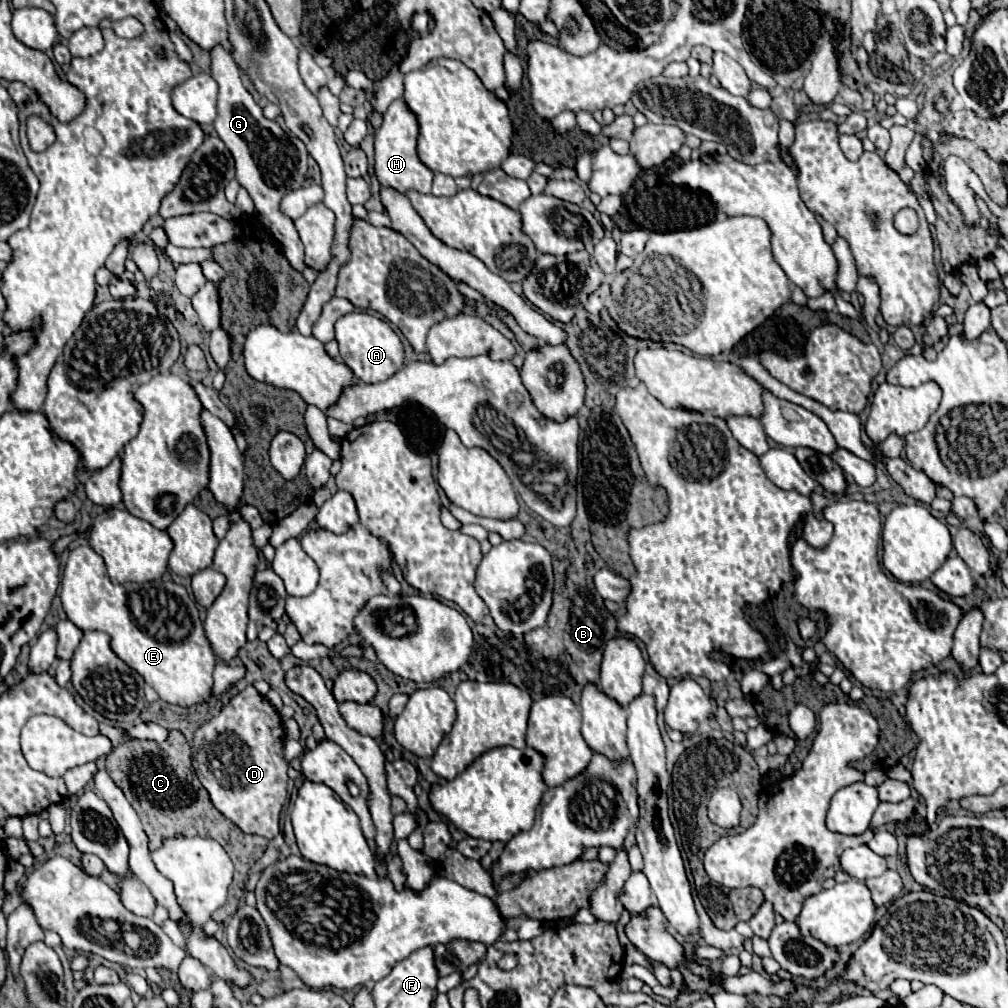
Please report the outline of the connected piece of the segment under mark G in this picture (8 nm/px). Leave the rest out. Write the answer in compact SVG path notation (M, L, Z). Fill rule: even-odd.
M220 44L210 50L210 70L212 78L220 86L218 94L218 118L214 128L226 148L230 148L234 162L236 162L236 180L250 192L256 204L256 216L260 218L262 226L284 244L284 256L288 262L302 272L304 264L304 246L298 238L294 222L280 210L280 200L290 192L298 190L306 184L308 176L308 152L296 136L288 136L274 120L268 120L262 114L262 108L254 102L252 94L244 88L240 70L232 58L232 54L222 48Z

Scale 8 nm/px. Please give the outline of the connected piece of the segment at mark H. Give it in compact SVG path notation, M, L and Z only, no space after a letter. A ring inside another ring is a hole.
M396 98L386 114L384 114L384 124L376 132L374 138L374 152L376 152L376 176L382 186L392 186L398 192L406 194L408 188L414 188L418 192L428 194L432 186L432 170L426 168L416 152L416 140L418 140L418 120L410 108L406 108L406 102L402 98Z

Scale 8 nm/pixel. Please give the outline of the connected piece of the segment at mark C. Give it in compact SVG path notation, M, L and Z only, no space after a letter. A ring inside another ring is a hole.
M170 730L168 738L164 742L128 740L124 744L116 746L106 756L106 770L108 770L110 778L114 780L114 784L124 792L128 802L138 812L138 816L144 824L144 832L150 838L150 850L158 848L166 838L202 836L202 832L224 844L232 862L236 864L236 874L234 874L232 886L228 890L228 902L222 908L218 908L212 916L212 920L222 926L222 922L238 910L238 900L244 894L244 880L248 878L248 870L258 860L258 854L264 854L268 840L262 836L244 834L234 822L230 822L224 814L220 814L214 808L206 788L202 788L202 784L192 768L190 744L184 738L184 734L178 730ZM236 858L248 858L248 860L240 862Z

